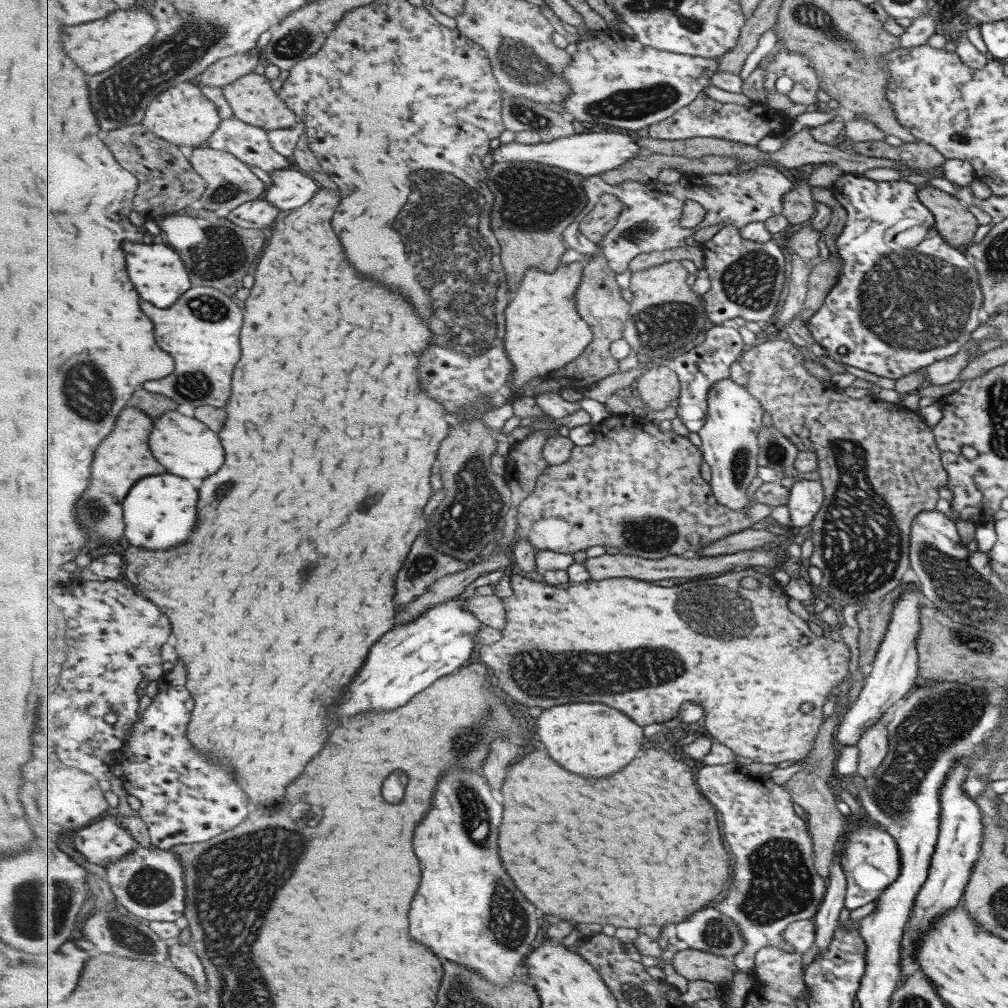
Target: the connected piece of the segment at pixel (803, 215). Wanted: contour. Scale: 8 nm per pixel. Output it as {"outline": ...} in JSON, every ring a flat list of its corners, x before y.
{"outline":[[803,178,796,182,795,188,783,198,783,212,780,215,786,216,791,224,802,225,808,221,815,206,810,190,811,187]]}

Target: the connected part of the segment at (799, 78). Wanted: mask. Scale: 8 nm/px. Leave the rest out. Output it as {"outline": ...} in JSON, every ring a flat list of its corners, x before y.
{"outline":[[790,51,778,52,767,66,766,92,777,92,775,88,777,80,781,76,787,76,793,80,793,87,787,94,788,98,799,105,815,104,815,94,820,86,810,66,805,56,801,54]]}

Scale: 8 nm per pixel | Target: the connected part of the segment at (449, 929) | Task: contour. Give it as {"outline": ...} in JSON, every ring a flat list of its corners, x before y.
{"outline":[[451,768,441,778,433,808,429,810,429,814,417,826,415,832,415,848,417,856,421,856,423,880,413,900,411,920,413,920,413,936,429,944,433,952,453,962,477,968,487,978,497,980,497,984,507,984,511,976,515,976,519,960,523,960,529,954,531,944,543,930,539,930,537,908,521,894,521,890,515,886,515,882,509,878,507,870,501,864,497,846,501,820,503,820,503,806,493,798,491,786,481,772]]}

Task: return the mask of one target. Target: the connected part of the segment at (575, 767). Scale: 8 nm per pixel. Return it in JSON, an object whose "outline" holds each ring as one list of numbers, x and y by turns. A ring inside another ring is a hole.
{"outline":[[565,703,544,709,537,718,536,732,555,760,561,760,565,768,585,776,619,772,641,754,641,746,648,739,643,734,643,725,621,709,603,703]]}

